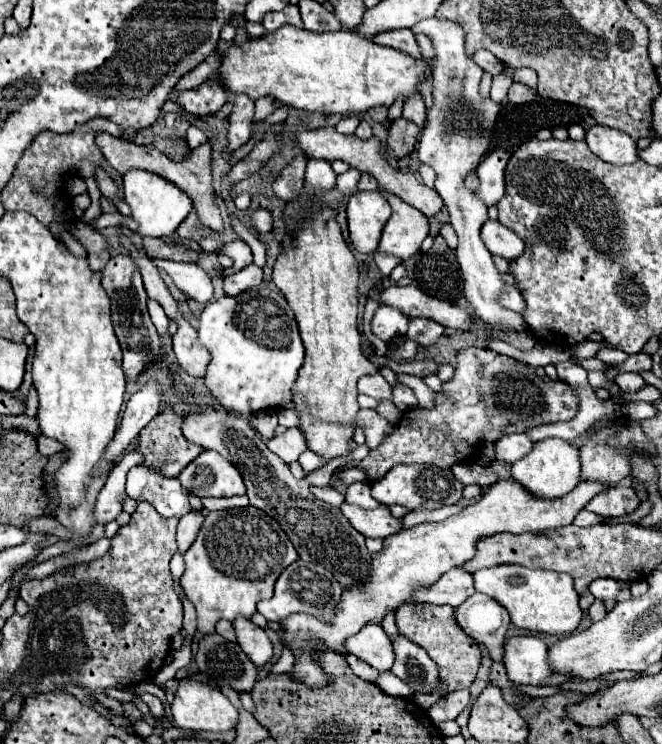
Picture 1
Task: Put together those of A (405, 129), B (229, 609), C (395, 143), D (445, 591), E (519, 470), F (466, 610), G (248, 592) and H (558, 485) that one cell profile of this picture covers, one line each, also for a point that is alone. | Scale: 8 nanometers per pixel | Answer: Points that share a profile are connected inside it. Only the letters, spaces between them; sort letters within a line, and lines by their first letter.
A C
B G
D
E H
F

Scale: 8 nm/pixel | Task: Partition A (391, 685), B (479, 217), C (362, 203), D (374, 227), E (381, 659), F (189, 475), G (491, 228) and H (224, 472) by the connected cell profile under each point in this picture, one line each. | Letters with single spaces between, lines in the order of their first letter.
A
B
C D
E
F H
G

